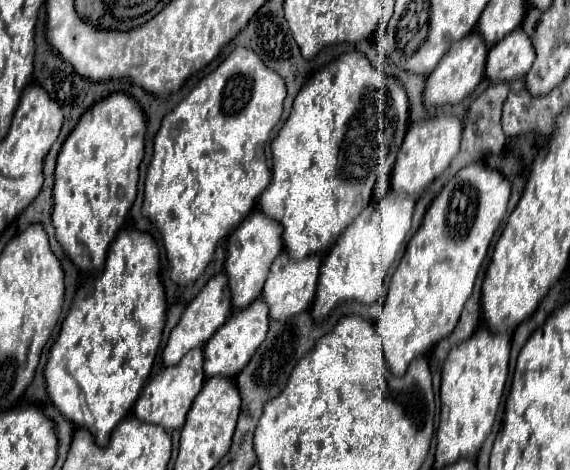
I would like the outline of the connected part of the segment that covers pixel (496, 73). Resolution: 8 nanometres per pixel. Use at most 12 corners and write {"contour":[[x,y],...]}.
{"contour":[[522,28],[490,48],[486,80],[524,78],[534,46]]}

